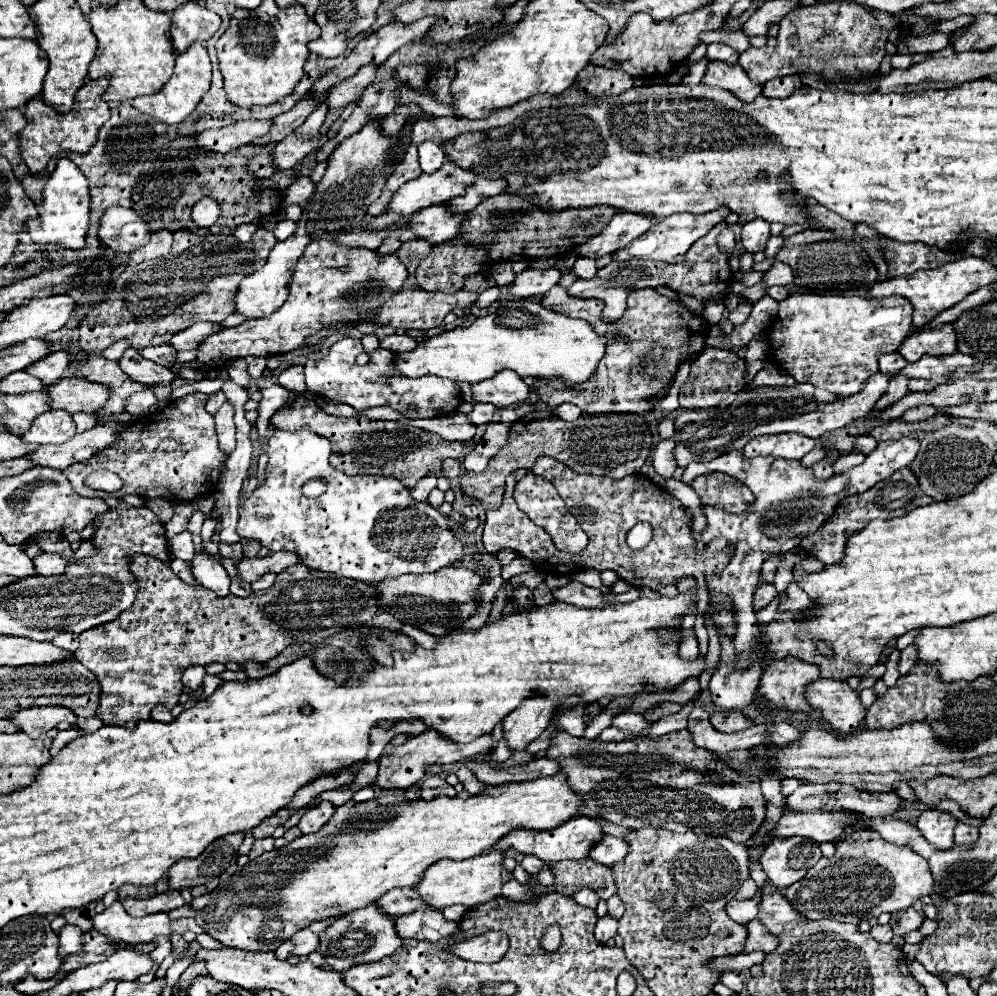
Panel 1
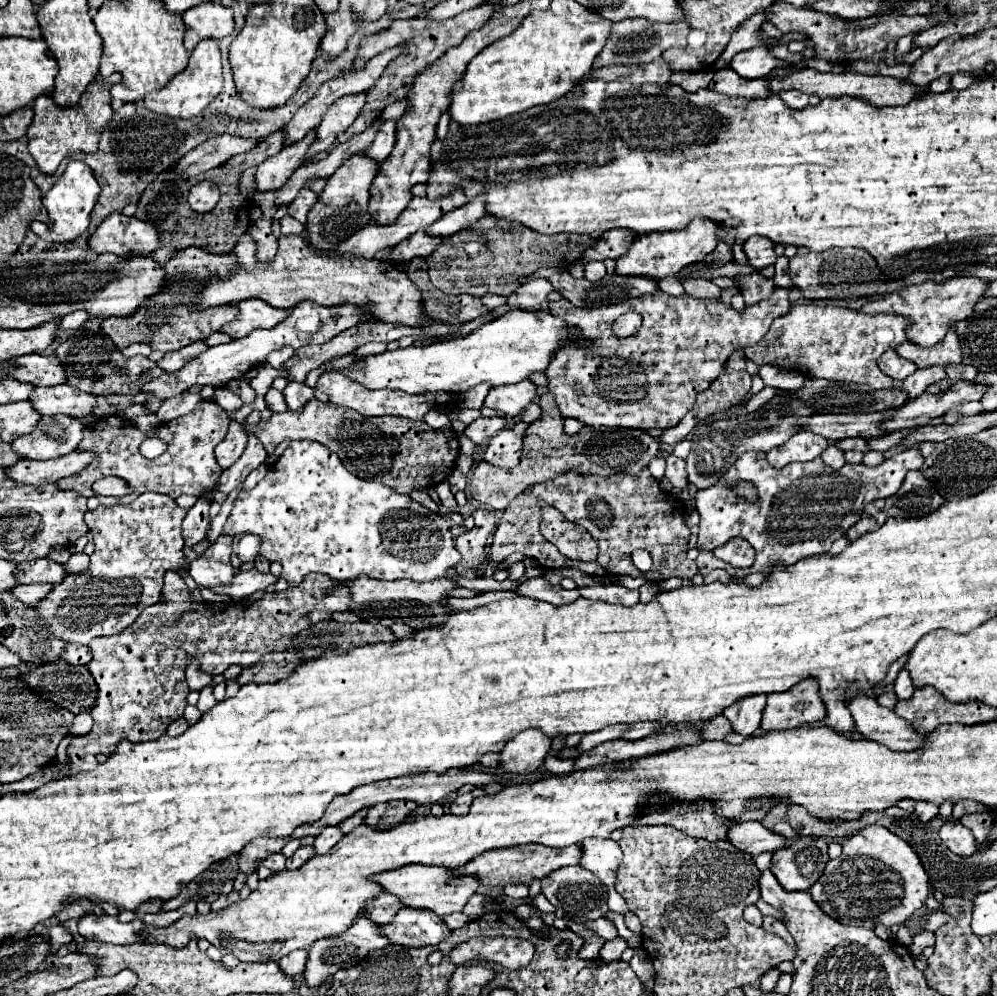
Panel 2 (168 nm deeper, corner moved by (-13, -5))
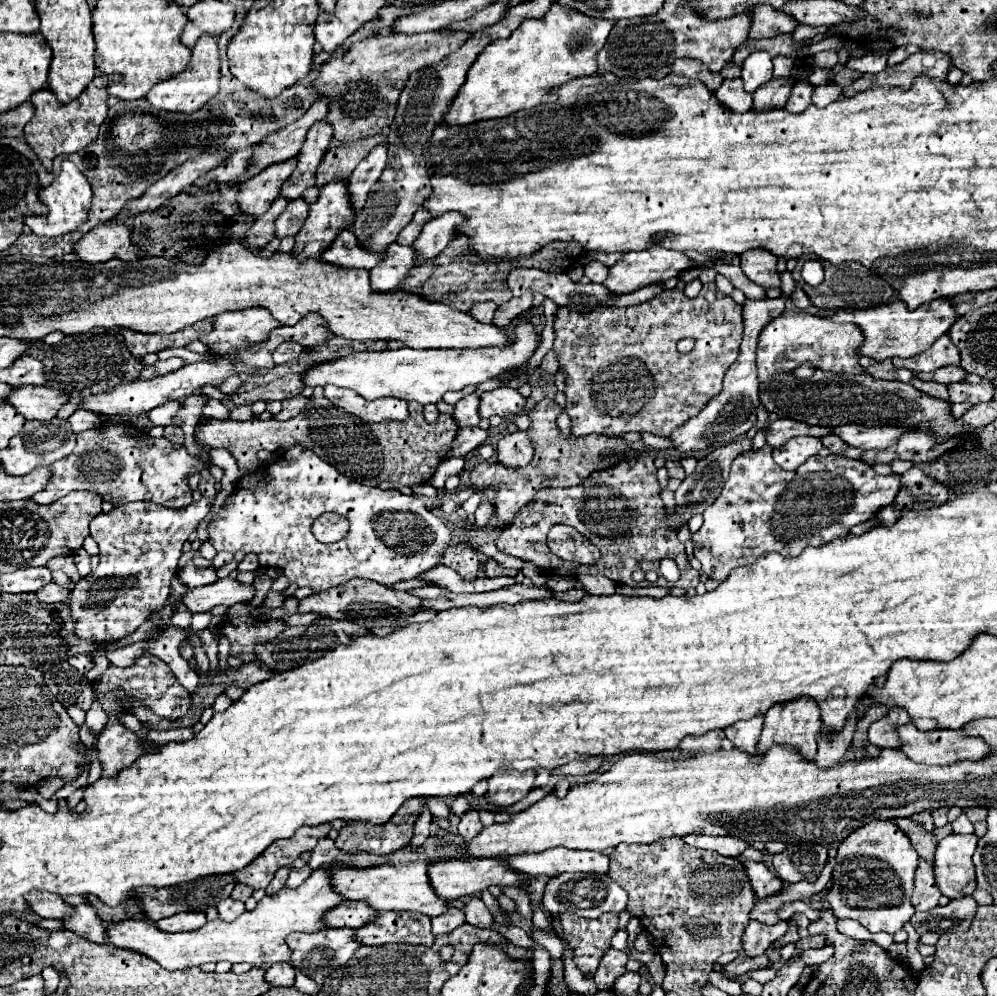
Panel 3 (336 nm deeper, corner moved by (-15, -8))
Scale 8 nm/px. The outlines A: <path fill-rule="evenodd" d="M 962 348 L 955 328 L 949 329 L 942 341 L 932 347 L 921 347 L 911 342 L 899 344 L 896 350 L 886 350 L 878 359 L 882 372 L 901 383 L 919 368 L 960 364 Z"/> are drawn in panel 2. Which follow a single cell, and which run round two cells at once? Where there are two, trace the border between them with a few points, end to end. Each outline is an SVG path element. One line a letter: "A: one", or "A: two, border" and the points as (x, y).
A: two, border (895, 352), (911, 360), (918, 368)

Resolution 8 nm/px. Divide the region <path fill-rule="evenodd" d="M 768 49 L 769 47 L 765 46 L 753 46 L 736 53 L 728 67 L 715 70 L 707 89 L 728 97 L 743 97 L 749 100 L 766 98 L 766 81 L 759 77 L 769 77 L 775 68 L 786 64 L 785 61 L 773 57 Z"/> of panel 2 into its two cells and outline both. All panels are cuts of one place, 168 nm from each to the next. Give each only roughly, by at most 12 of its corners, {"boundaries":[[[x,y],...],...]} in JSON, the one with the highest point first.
{"boundaries":[[[769,47],[736,53],[729,67],[746,80],[769,77],[786,62]],[[729,66],[707,89],[728,97],[766,98],[764,79],[746,80]]]}

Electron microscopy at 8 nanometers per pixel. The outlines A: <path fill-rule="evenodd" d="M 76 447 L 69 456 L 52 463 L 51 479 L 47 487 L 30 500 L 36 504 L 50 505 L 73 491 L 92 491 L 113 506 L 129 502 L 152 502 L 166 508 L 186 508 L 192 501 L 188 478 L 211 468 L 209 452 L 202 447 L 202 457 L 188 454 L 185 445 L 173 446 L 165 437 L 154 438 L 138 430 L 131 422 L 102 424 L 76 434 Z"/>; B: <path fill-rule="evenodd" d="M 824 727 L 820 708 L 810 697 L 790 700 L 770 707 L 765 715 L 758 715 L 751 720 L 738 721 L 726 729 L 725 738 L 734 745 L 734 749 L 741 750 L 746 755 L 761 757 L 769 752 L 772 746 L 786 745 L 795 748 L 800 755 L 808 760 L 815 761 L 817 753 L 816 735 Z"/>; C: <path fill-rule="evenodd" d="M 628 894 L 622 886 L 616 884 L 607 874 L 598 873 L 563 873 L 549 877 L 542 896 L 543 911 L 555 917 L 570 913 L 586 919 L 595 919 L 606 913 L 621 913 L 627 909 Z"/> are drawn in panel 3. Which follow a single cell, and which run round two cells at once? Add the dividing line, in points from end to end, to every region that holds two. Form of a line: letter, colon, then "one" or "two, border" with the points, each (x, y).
A: one
B: two, border (763, 715), (760, 735), (755, 743), (755, 754)
C: one

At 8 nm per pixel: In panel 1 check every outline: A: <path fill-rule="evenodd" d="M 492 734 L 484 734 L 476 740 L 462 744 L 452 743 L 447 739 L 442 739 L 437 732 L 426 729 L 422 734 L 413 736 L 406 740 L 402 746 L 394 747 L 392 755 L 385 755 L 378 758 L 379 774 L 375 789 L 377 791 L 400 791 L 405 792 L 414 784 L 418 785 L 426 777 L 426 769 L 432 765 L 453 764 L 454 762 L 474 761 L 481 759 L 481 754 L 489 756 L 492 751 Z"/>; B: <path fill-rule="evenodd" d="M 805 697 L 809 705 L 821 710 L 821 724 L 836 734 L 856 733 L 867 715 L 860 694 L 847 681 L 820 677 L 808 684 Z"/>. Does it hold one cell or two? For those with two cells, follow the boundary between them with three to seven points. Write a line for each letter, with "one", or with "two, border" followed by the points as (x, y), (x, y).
A: one
B: one

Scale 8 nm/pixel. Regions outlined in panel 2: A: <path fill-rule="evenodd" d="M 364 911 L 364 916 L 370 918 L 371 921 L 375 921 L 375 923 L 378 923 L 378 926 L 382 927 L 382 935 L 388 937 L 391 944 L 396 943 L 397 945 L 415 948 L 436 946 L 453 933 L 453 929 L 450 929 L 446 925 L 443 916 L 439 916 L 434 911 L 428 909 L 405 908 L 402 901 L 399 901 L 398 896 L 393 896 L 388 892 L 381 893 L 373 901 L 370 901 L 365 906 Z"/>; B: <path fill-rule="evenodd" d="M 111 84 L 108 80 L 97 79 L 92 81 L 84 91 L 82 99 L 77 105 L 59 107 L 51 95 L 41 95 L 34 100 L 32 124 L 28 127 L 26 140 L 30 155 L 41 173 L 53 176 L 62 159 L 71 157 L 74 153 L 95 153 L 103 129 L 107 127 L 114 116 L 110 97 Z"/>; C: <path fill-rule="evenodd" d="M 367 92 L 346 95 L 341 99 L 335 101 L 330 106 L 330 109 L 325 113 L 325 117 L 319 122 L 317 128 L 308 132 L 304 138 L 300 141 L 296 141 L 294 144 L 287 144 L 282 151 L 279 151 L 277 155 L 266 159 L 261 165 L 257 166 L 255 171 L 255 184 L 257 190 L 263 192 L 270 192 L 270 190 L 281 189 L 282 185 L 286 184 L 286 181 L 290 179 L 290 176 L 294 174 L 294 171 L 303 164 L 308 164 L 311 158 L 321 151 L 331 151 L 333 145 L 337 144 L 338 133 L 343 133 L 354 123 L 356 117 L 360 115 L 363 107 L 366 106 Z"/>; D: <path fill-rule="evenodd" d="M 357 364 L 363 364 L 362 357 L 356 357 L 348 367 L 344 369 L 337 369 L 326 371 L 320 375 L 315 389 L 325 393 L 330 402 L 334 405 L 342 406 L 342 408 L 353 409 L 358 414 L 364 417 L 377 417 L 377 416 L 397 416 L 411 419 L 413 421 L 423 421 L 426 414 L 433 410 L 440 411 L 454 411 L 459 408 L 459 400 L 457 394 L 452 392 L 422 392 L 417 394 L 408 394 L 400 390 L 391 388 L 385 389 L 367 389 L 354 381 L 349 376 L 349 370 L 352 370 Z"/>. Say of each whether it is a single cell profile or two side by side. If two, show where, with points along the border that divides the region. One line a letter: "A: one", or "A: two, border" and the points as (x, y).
A: two, border (405, 908), (392, 920), (381, 926)
B: one
C: two, border (316, 128), (316, 136), (305, 154), (305, 163)
D: one

